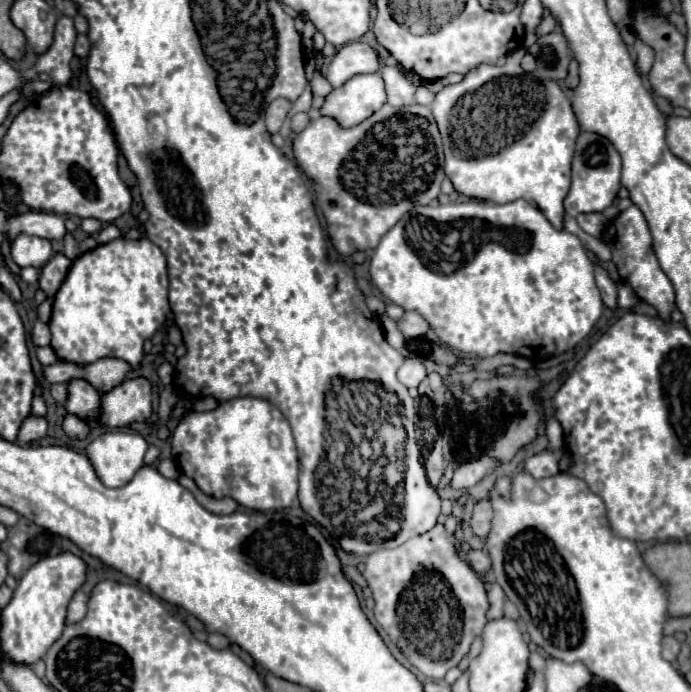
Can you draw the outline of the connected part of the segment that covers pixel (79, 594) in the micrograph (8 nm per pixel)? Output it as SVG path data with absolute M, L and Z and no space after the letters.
M76 590L76 594L72 596L72 600L68 604L66 622L78 622L80 618L84 618L84 614L86 614L86 602L88 602L88 596L82 590Z

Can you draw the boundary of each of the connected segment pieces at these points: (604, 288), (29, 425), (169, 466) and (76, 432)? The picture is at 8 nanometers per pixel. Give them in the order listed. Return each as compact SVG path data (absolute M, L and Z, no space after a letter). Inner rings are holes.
M594 264L594 276L596 276L596 286L598 286L600 294L602 294L604 306L610 308L610 310L616 310L616 308L618 308L618 288L616 288L614 280L612 280L612 278L608 276L608 272L606 272L602 266L598 266L598 264Z
M28 416L20 426L20 434L18 434L16 442L18 444L32 444L44 436L46 436L46 418Z
M160 460L158 470L160 470L160 474L164 474L166 478L174 478L174 480L176 480L176 478L180 476L180 470L178 470L178 466L176 466L174 460Z
M68 414L64 418L64 424L62 426L64 426L64 432L70 438L86 438L86 434L90 432L90 428L84 422L80 422L80 418L76 418L74 414Z

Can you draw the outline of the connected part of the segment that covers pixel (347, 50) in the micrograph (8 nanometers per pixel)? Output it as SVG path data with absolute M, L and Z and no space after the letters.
M350 42L336 52L332 58L326 78L334 88L340 88L346 80L356 74L370 74L380 70L380 58L370 44Z

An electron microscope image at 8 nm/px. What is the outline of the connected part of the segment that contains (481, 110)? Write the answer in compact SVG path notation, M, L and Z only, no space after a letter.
M518 48L508 54L506 64L480 64L464 76L460 84L444 86L434 102L432 114L438 122L438 130L444 142L444 172L454 184L454 188L470 198L490 200L496 204L514 202L518 198L534 204L542 214L562 230L564 208L562 200L570 188L570 162L576 150L576 140L580 126L568 96L552 80L540 80L528 74L520 66L520 56L526 50Z

